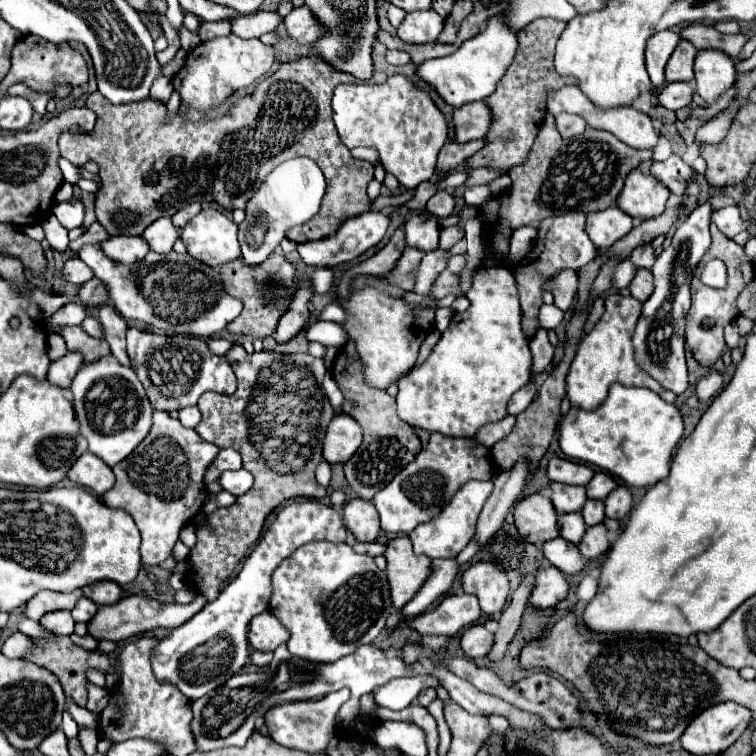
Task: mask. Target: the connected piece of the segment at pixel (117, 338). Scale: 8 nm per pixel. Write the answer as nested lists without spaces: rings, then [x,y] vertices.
[[[105,304],[99,310],[99,322],[105,328],[105,340],[111,346],[111,354],[123,366],[129,366],[129,356],[127,356],[127,348],[125,348],[125,332],[127,332],[125,320],[109,304]]]

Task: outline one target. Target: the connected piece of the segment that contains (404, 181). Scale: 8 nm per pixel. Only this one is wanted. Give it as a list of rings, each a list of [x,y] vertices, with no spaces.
[[[389,76],[385,84],[339,84],[333,94],[333,120],[339,130],[339,138],[347,148],[375,148],[379,152],[381,166],[385,172],[393,174],[401,186],[407,190],[417,188],[423,180],[429,180],[435,174],[435,162],[441,146],[447,142],[447,120],[439,108],[431,102],[429,94],[421,92],[405,76]]]

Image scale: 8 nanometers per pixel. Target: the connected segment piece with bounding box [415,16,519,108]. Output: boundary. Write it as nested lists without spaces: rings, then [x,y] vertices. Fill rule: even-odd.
[[[491,16],[485,28],[471,40],[465,40],[457,48],[457,52],[453,52],[451,56],[423,62],[415,74],[423,82],[427,82],[449,106],[459,108],[467,102],[483,100],[495,92],[495,86],[511,66],[517,48],[519,48],[517,32],[509,26],[509,22],[503,20],[501,16]]]

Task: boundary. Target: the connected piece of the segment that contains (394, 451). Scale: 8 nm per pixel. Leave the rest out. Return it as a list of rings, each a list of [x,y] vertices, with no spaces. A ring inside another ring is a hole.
[[[349,340],[345,346],[339,348],[339,354],[331,366],[331,376],[343,392],[343,412],[351,414],[363,428],[363,444],[343,466],[345,478],[363,500],[373,500],[373,496],[421,452],[421,440],[415,434],[415,428],[397,416],[395,398],[389,396],[385,390],[373,388],[365,382],[363,362],[357,354],[355,342]]]

